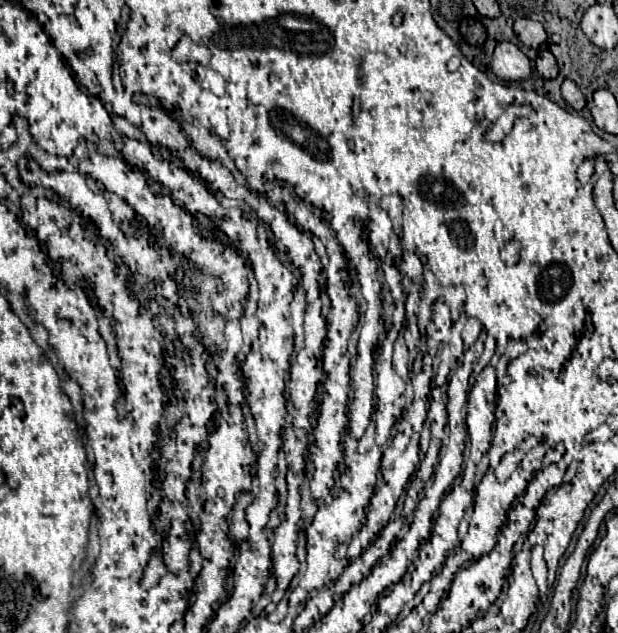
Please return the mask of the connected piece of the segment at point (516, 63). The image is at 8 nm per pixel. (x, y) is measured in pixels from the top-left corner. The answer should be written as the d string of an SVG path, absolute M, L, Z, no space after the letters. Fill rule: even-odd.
M499 42L495 46L491 70L505 82L527 80L531 76L531 62L513 42Z

